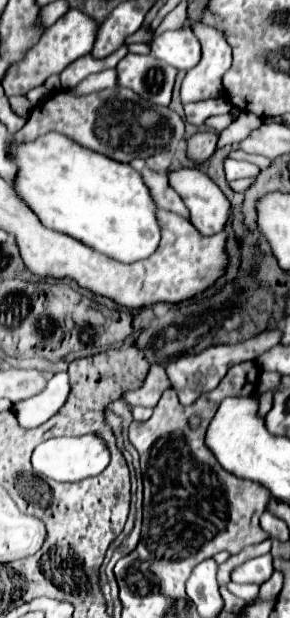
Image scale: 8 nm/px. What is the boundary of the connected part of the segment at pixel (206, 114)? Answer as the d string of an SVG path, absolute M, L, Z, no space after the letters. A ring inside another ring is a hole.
M221 96L221 98L213 98L213 100L185 104L185 118L187 118L187 122L201 126L207 118L227 114L229 110L231 110L231 102L225 96Z

